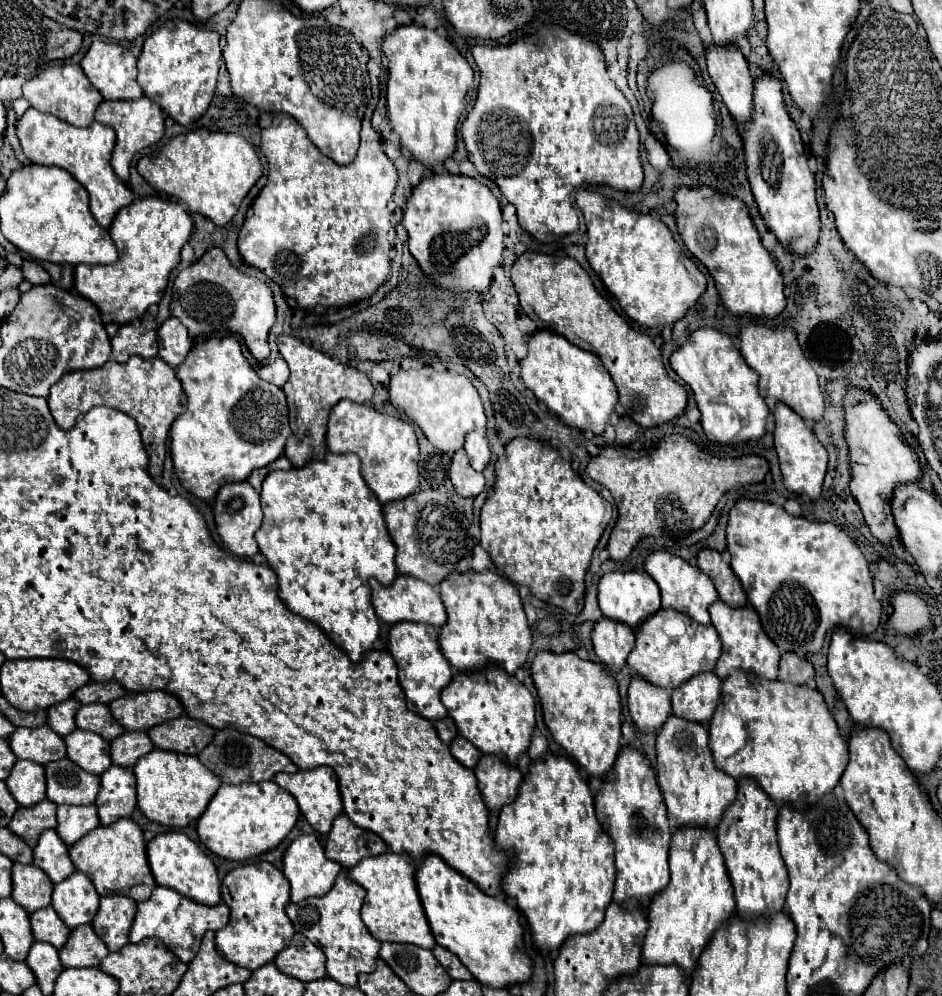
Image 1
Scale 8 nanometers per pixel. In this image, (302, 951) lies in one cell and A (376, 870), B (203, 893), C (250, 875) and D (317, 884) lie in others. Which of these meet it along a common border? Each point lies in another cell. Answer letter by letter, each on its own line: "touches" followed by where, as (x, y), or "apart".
A: apart
B: apart
C: touches (283, 947)
D: apart

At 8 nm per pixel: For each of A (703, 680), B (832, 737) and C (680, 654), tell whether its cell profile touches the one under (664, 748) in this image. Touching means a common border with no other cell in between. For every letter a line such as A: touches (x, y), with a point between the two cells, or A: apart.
A: touches (690, 720)
B: touches (713, 758)
C: apart

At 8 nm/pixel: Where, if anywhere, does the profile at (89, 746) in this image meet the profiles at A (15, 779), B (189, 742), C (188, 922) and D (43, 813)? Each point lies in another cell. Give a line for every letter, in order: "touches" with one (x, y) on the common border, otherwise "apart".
A: apart
B: apart
C: apart
D: apart

